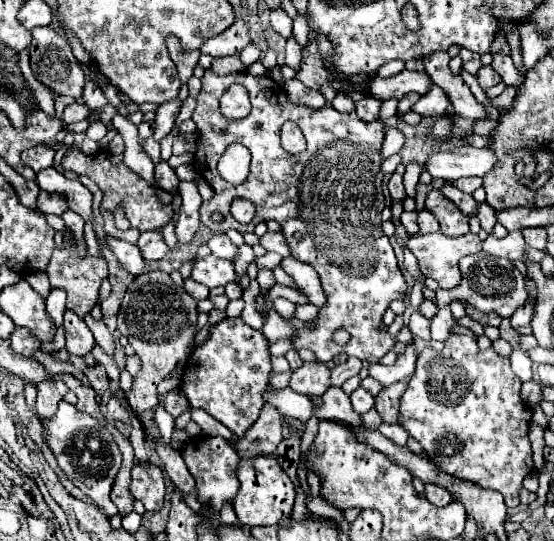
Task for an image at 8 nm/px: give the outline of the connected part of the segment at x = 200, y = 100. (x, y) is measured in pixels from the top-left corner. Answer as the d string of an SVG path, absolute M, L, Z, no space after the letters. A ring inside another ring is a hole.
M210 69L202 77L202 91L196 97L196 103L198 105L192 115L192 121L196 123L196 127L200 127L198 129L200 137L198 137L198 149L196 149L192 165L194 165L196 173L200 177L204 177L210 183L210 187L214 189L214 197L210 201L204 201L200 207L200 221L206 227L210 227L212 231L222 231L222 233L228 229L246 233L246 231L252 231L254 225L258 225L260 221L270 221L270 219L278 221L282 225L282 233L286 237L292 257L302 263L312 265L318 271L322 289L326 293L326 303L320 307L316 319L312 319L314 329L298 329L296 335L292 337L292 347L296 351L310 349L324 363L332 361L338 353L346 353L350 357L358 357L358 359L366 359L366 361L382 359L392 349L396 339L390 337L388 331L380 331L380 319L382 319L384 311L388 309L390 301L404 299L408 293L408 285L398 267L394 249L392 249L388 237L382 233L382 221L380 221L380 213L384 207L382 171L380 171L380 165L384 161L380 155L382 141L384 141L382 121L364 123L364 121L358 121L358 115L354 111L344 115L344 113L338 113L336 109L332 109L330 105L324 105L322 109L298 107L286 99L286 93L270 77L252 77L250 73L232 73L226 77L218 77ZM232 83L244 85L250 93L252 111L244 119L226 119L220 113L220 97ZM286 121L294 121L302 129L304 139L308 141L308 149L300 155L288 155L280 145L280 129ZM230 139L232 139L232 143L242 143L252 155L250 175L242 185L232 185L232 183L224 181L220 177L220 173L216 171L218 159L230 145ZM236 197L244 197L256 205L256 217L248 225L238 223L230 215L230 203ZM214 211L222 213L222 217L224 217L222 223L212 221ZM338 327L346 329L352 335L352 339L348 341L348 345L344 349L340 349L332 341L332 331L336 331Z

